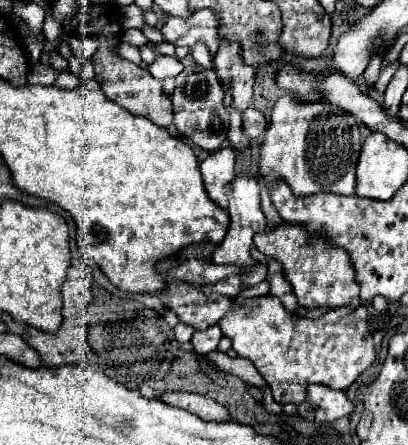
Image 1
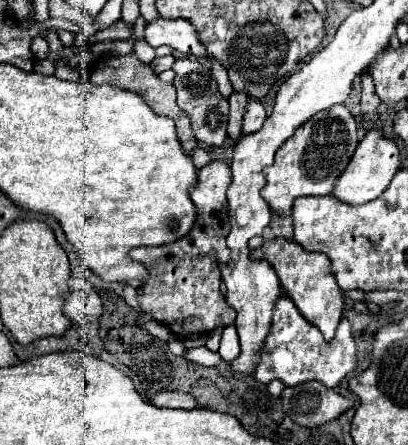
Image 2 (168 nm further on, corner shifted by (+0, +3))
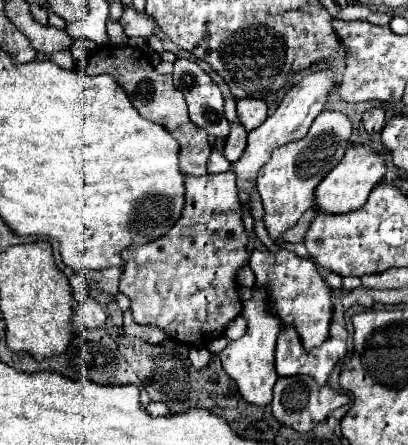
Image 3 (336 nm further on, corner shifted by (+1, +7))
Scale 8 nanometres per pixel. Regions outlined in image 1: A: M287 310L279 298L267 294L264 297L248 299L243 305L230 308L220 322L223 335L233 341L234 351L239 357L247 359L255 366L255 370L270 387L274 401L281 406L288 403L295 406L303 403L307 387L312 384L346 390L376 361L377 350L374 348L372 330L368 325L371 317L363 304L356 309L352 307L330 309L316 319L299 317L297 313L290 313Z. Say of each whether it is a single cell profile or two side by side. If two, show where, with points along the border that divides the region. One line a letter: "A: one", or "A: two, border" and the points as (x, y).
A: one

